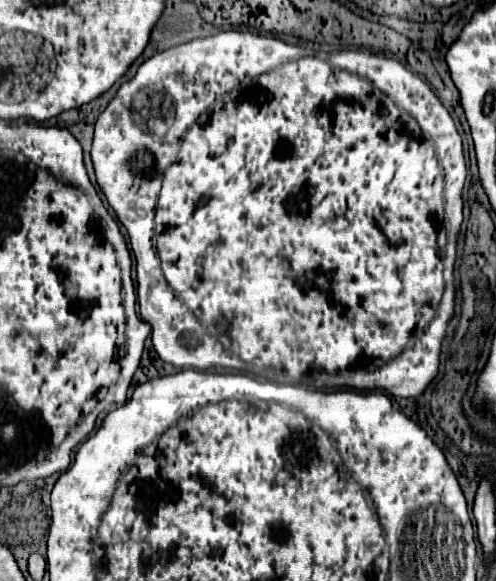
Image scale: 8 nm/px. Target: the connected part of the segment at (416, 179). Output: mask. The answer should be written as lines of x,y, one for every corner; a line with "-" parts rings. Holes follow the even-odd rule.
228,30
219,32
215,36
209,36
209,38
191,40
187,44
173,46
169,50
153,54
151,58
147,58
139,66
139,70
135,72
135,76
129,82
119,86
115,98
107,104
107,108
99,114
99,118
95,122
95,136
93,136
92,141
91,159
93,166
95,166
95,176
97,176
99,188
103,190
109,206
113,208
113,212
119,218
119,222
125,226
125,230
129,234
129,242
131,242
131,248
133,248
133,254
135,254
137,298
139,298
139,304
141,304
141,318
147,324
151,324
153,348
157,350
157,354
159,354
159,358
163,362
173,364
177,368
217,368
217,366
235,368
235,370
257,374
257,376
261,376
265,380
273,380
273,382
281,382
281,384
299,384
299,386
307,386
307,388
315,388
315,390
335,390
335,388
341,388
341,386
343,388
351,386
351,388
357,388
357,390
363,390
363,388
383,388
383,390
387,390
387,392
391,392
393,396
399,396
399,398
415,398
415,396
419,396
425,390
425,386
437,376
439,348
441,348
441,340
445,336
447,320
451,318
451,312
449,314
439,314
441,312
439,304
441,304
441,296
443,296
443,260
441,260
441,252
445,250
445,244
447,244
447,222
445,222
443,192
445,192
445,188
453,186
453,194
461,196
461,190
463,190
461,178
465,180
467,168
465,168
465,158
463,158
461,136
459,136
459,132
455,128
455,122
449,116
447,108
439,102
439,98
431,90
431,86
419,74
415,74
409,68
405,68
401,62
397,62
393,58
385,58
385,56
373,56
373,54
367,54
367,52
337,52
337,54
327,54
325,58
319,58
319,56
308,52
307,49
299,45
288,44
273,34
250,30
-
157,80
171,80
171,98
173,98
173,104
175,104
175,120
173,120
173,124
171,124
171,128
167,130
165,136
155,136
155,134
143,132
141,128
137,128
137,124
133,122
133,118
129,114
129,106
131,106
133,94
141,86
147,86
147,84
157,82
-
443,168
459,168
459,170
457,170
457,174
447,174
-
187,310
189,310
189,318
195,318
195,324
187,322
-
423,326
425,326
425,332
421,332
421,336
417,336
417,340
413,340
413,348
405,348
407,342
411,340
413,332
417,328
423,328

